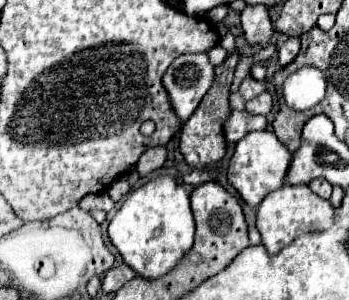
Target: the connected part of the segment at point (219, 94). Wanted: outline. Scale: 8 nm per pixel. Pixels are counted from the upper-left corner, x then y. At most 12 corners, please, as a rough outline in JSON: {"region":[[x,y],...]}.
{"region":[[238,51],[180,131],[186,163],[206,169],[226,153],[222,123]]}

